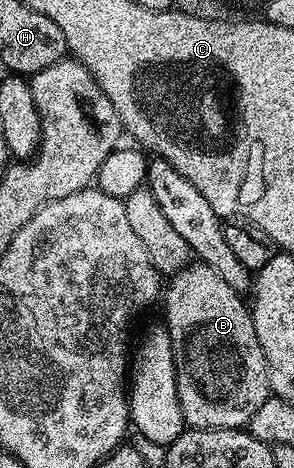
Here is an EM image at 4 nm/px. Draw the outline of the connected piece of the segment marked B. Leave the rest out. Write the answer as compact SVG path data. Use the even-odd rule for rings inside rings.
M192 261L187 266L182 267L176 275L170 276L168 285L161 295L161 304L163 303L163 315L165 326L171 344L173 345L173 361L175 362L175 376L177 377L177 397L181 401L181 413L183 414L183 422L188 428L198 429L201 427L234 427L243 429L248 426L253 417L253 413L257 413L257 409L261 409L261 405L269 397L269 388L267 386L267 362L265 361L265 353L261 349L261 345L257 341L257 333L253 329L253 321L251 320L251 312L248 304L245 302L244 296L238 291L229 289L227 282L222 279L218 273L213 273L213 269L209 269L209 265Z

